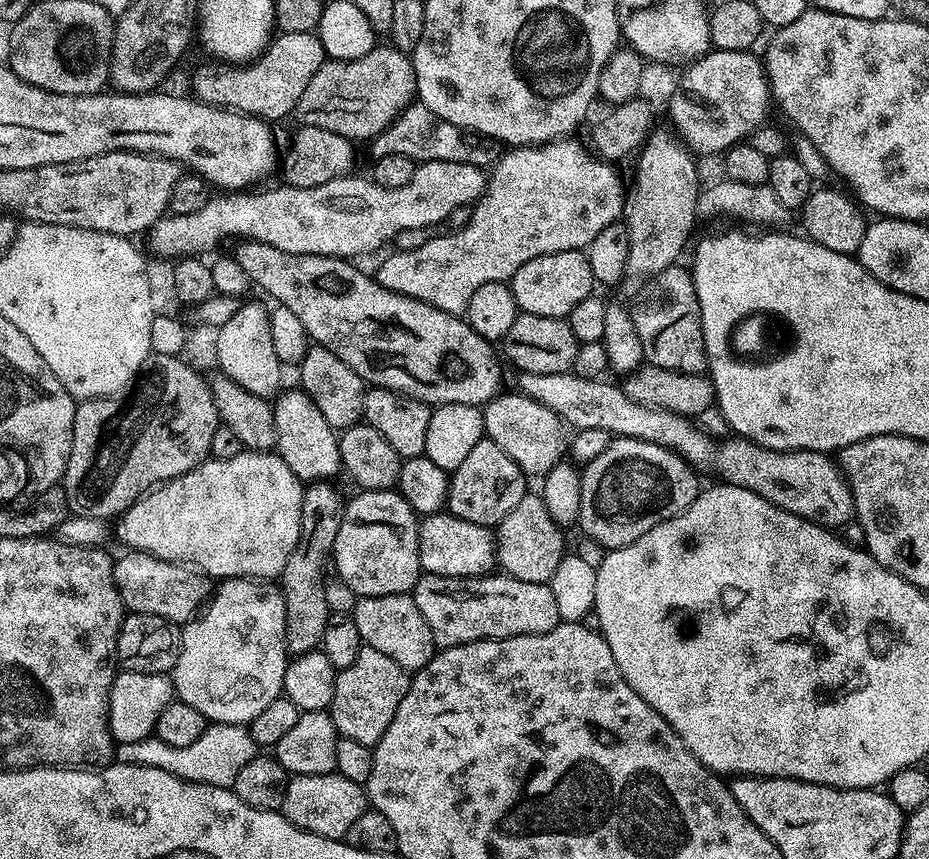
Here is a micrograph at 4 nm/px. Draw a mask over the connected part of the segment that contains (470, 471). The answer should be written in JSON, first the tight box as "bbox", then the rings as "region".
{"bbox":[447,438,526,526],"region":[[[487,438],[478,442],[470,454],[462,461],[455,472],[451,473],[448,482],[447,511],[451,515],[462,518],[466,522],[474,522],[485,526],[499,526],[502,518],[518,506],[518,502],[526,495],[524,488],[526,474],[509,458],[493,440]]]}

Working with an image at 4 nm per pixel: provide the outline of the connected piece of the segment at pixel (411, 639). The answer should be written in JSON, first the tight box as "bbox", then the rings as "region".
{"bbox":[350,592,438,674],"region":[[[407,592],[361,596],[350,615],[358,626],[361,641],[367,647],[386,654],[386,658],[394,658],[394,662],[398,662],[398,666],[405,668],[409,674],[419,672],[432,661],[438,651],[434,634],[430,634],[430,626],[426,626],[426,618],[422,618],[422,610],[418,610],[414,598]]]}

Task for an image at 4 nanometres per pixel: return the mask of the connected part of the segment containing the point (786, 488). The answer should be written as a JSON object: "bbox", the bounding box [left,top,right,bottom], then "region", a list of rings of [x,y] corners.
{"bbox":[716,439,853,530],"region":[[[731,439],[716,452],[716,468],[723,483],[750,490],[766,498],[766,502],[829,530],[840,530],[848,519],[853,519],[852,489],[831,455],[823,452],[779,452],[752,440]]]}

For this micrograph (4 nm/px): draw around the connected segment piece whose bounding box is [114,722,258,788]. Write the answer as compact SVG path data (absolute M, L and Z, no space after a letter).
M215 722L209 723L204 733L190 742L190 746L166 746L166 742L149 738L129 744L116 744L114 748L115 763L150 766L195 784L209 784L219 788L231 788L234 778L238 778L238 770L242 770L242 766L246 766L246 762L250 762L257 754L258 746L245 725Z

